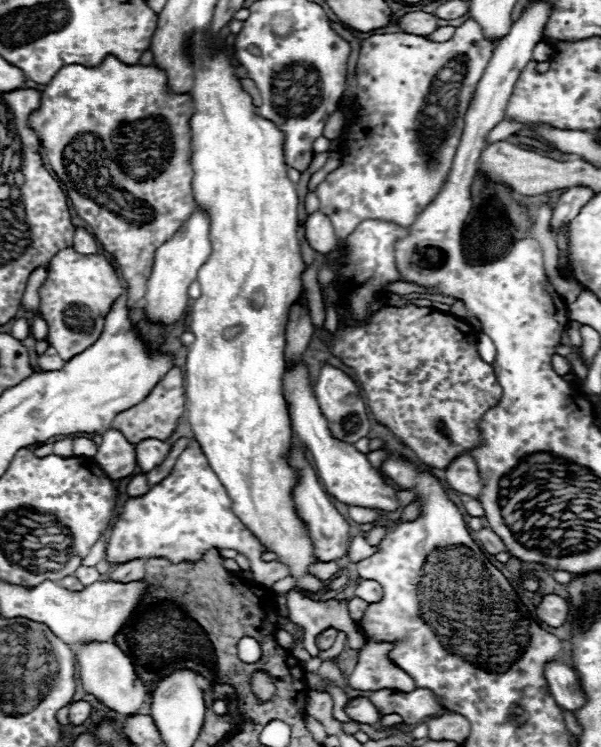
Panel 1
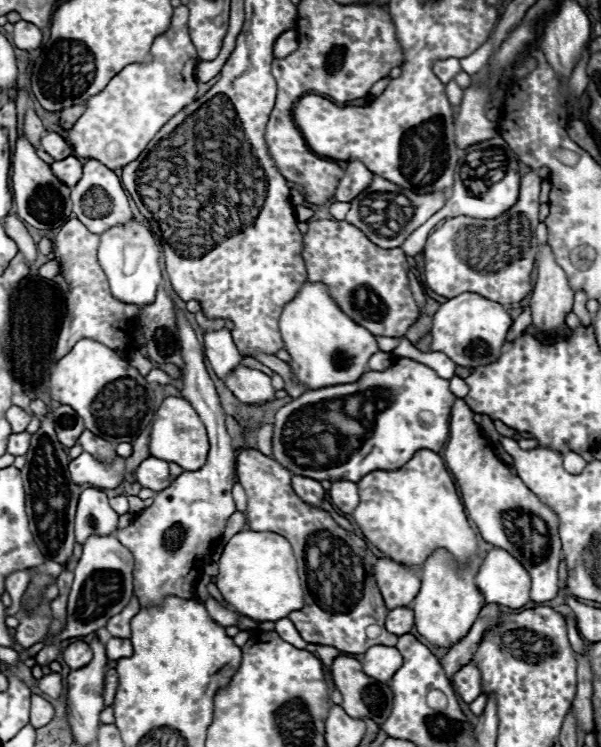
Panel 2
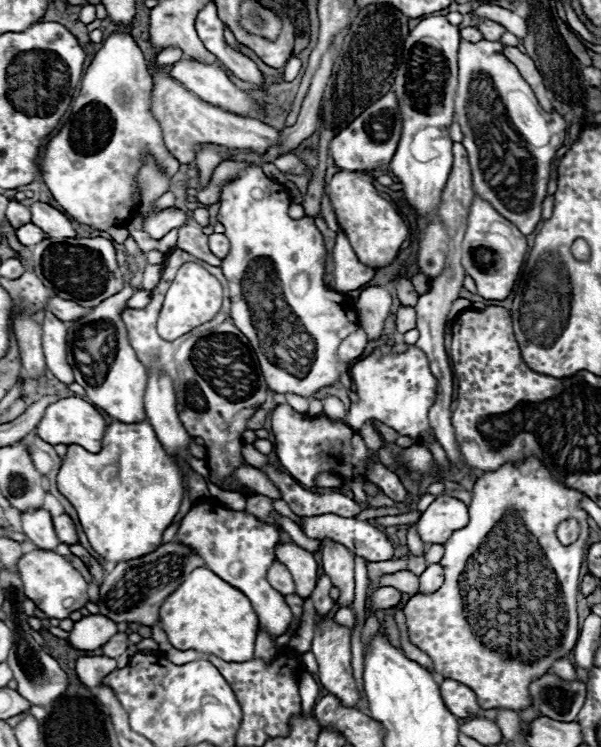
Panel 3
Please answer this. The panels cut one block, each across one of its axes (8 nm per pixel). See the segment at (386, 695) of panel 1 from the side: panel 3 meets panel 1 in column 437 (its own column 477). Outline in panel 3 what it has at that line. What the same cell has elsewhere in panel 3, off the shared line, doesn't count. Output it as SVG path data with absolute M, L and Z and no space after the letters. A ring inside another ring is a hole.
M444 680L440 684L440 692L442 692L446 708L456 718L470 718L470 716L476 716L482 710L480 704L478 704L478 698L474 694L474 690L470 690L468 686L464 686L460 682Z

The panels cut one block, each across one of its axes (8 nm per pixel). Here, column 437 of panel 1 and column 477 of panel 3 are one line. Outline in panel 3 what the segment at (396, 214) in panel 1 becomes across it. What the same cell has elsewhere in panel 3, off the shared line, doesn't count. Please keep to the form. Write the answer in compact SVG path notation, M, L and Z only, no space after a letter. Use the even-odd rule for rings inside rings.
M480 40L476 44L472 42L460 42L460 52L458 52L458 90L456 90L456 100L454 100L454 120L460 124L462 128L462 144L468 150L468 160L470 160L470 168L472 168L472 184L474 184L474 192L476 196L480 196L482 200L488 200L492 204L492 208L496 208L496 212L500 212L506 220L510 220L512 224L516 224L516 228L522 234L532 234L534 228L540 222L540 210L542 210L542 202L546 198L546 186L548 186L548 178L550 178L550 162L556 154L556 150L562 146L564 142L564 132L566 132L566 122L562 120L562 116L558 116L558 112L544 112L534 96L534 92L528 88L528 84L524 84L522 76L516 72L516 66L512 62L508 62L508 58L500 52L502 44L500 42L490 42L490 40Z

